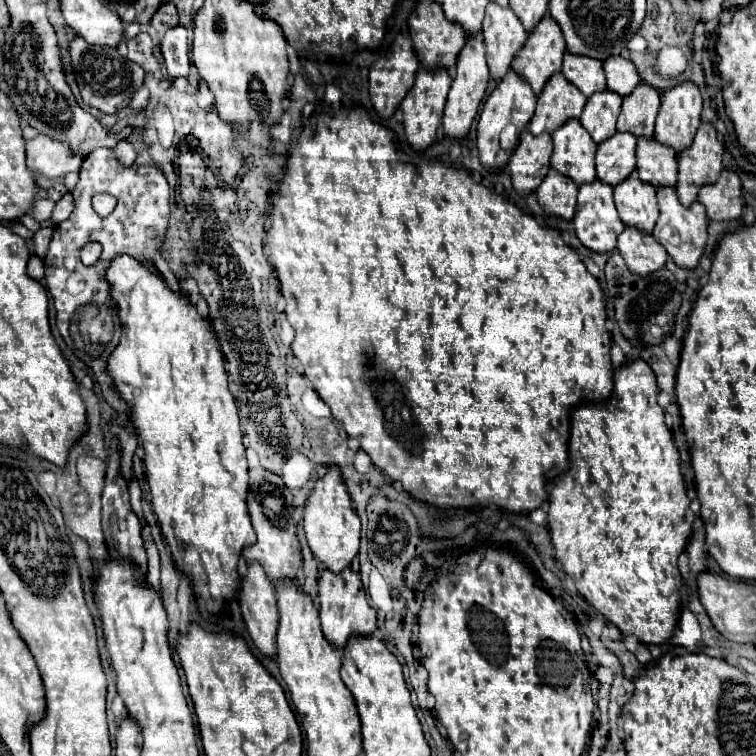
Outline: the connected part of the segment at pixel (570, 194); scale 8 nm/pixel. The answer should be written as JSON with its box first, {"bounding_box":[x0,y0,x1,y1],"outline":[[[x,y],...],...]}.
{"bounding_box":[536,169,578,221],"outline":[[[552,169],[548,173],[548,179],[544,179],[544,183],[540,185],[540,191],[536,191],[542,211],[548,217],[560,217],[566,221],[574,217],[576,195],[578,189],[572,179],[564,179],[564,175],[556,175],[556,171]]]}

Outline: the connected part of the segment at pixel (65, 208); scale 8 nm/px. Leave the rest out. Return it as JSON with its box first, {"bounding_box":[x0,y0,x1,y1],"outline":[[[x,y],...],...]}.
{"bounding_box":[52,195,74,223],"outline":[[[62,195],[62,199],[56,203],[56,209],[52,213],[52,219],[56,223],[60,223],[60,221],[64,221],[72,213],[72,209],[74,209],[74,199],[70,195]]]}

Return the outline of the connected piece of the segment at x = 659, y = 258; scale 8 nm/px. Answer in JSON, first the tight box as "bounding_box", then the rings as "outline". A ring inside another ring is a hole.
{"bounding_box":[616,227,668,277],"outline":[[[630,227],[620,233],[616,249],[628,263],[628,269],[640,277],[648,277],[650,273],[662,269],[668,261],[668,253],[664,247],[654,243],[652,235],[644,235]]]}

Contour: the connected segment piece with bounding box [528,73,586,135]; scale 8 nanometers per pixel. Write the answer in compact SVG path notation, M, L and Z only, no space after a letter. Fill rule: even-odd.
M556 73L538 95L536 113L528 125L528 131L532 131L532 135L552 133L560 127L560 123L580 119L584 105L584 95L580 95L580 91L576 91L576 87L572 87L562 73Z

